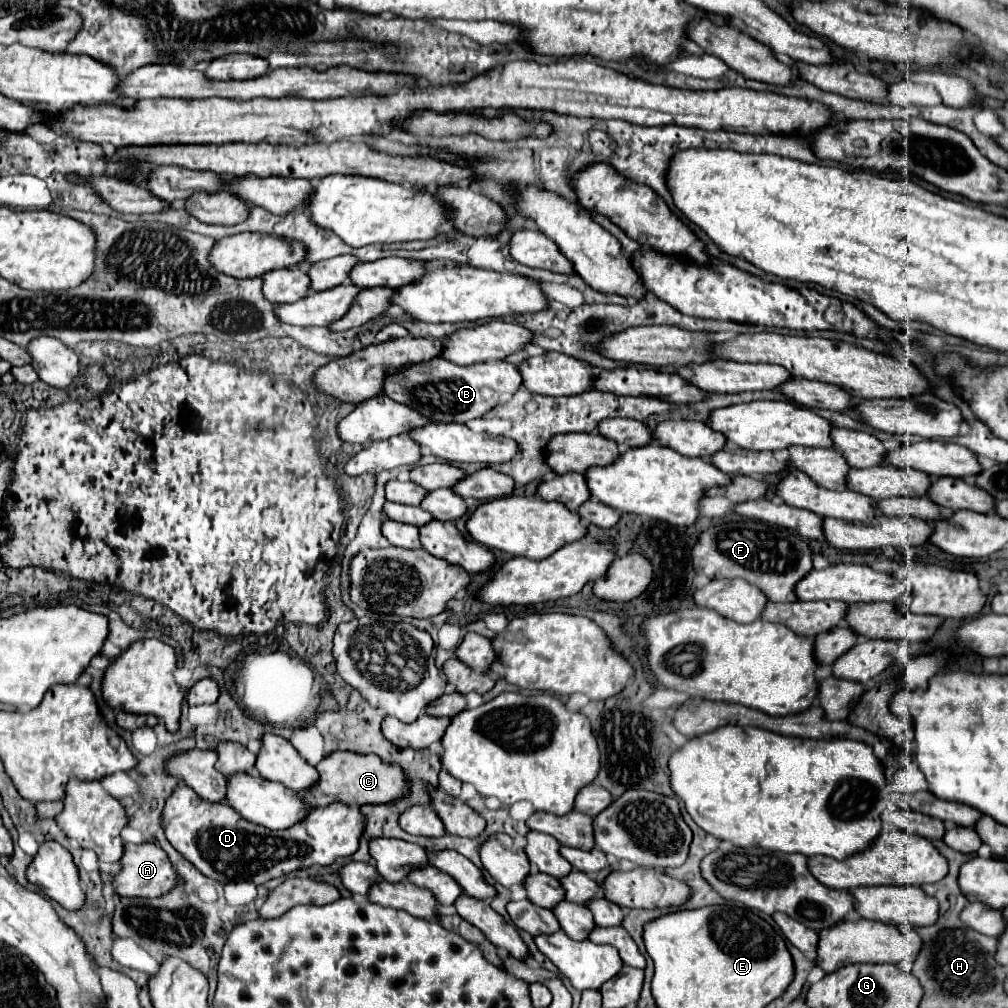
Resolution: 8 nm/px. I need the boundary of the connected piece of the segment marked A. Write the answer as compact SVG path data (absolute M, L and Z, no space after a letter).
M154 842L126 844L124 856L122 856L122 872L114 878L114 888L120 896L130 896L130 898L164 896L176 884L178 884L178 872L174 870L166 852L158 844L154 844Z

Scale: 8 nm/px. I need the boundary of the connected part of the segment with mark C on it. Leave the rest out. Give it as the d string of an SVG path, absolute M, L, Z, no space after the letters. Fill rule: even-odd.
M334 752L328 758L324 758L318 766L320 782L314 786L314 790L306 790L302 794L304 802L310 808L326 806L332 802L344 802L350 806L362 806L362 804L388 804L394 800L402 800L410 794L410 782L406 778L406 772L398 764L386 764L378 756L370 754L356 754L356 752Z

